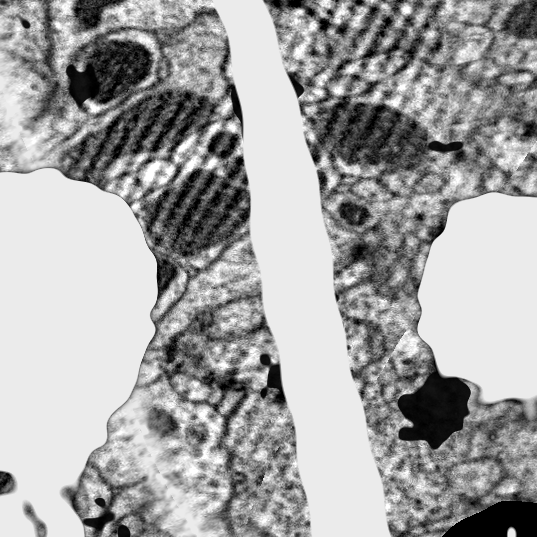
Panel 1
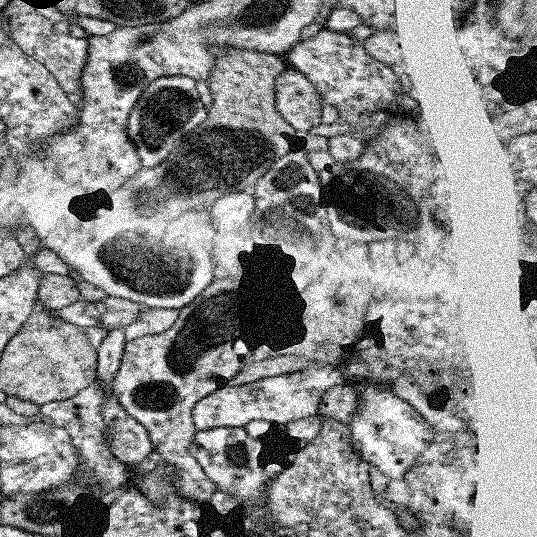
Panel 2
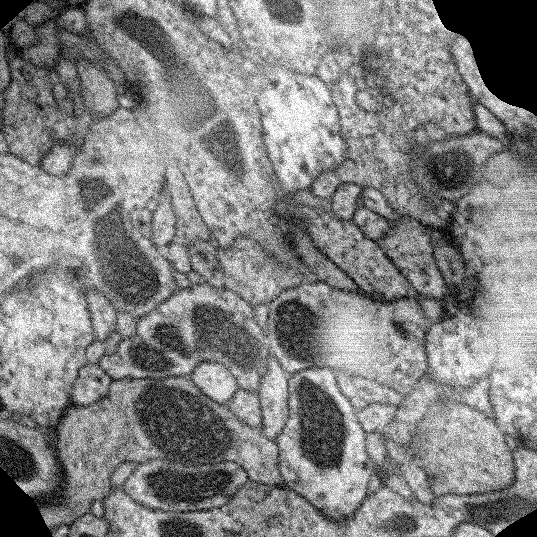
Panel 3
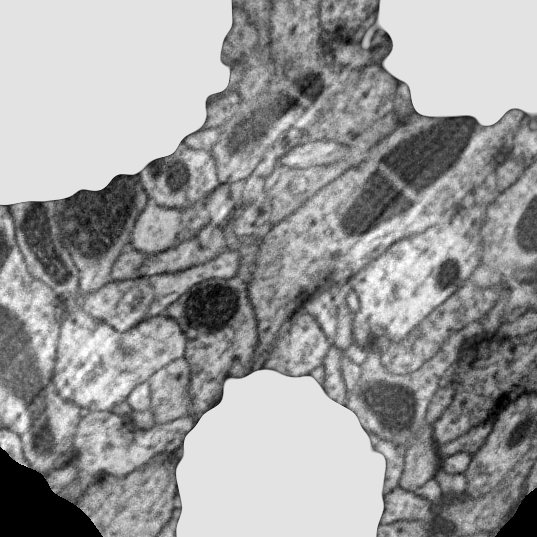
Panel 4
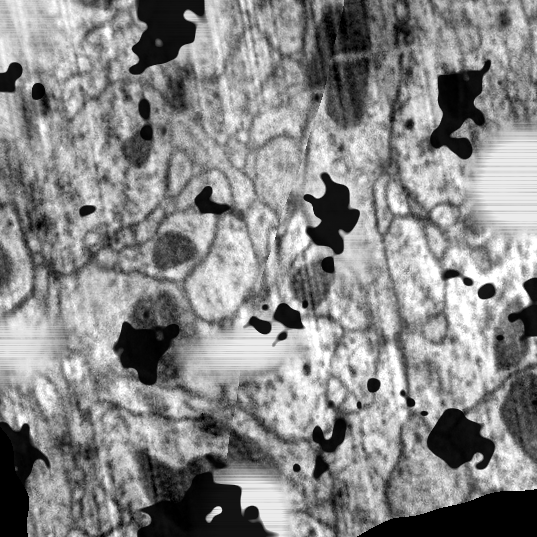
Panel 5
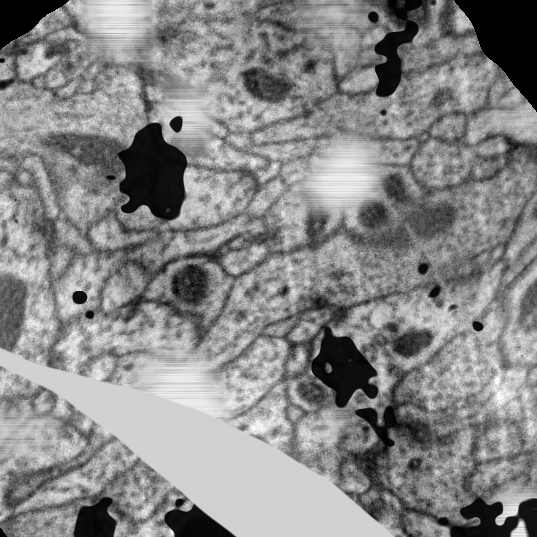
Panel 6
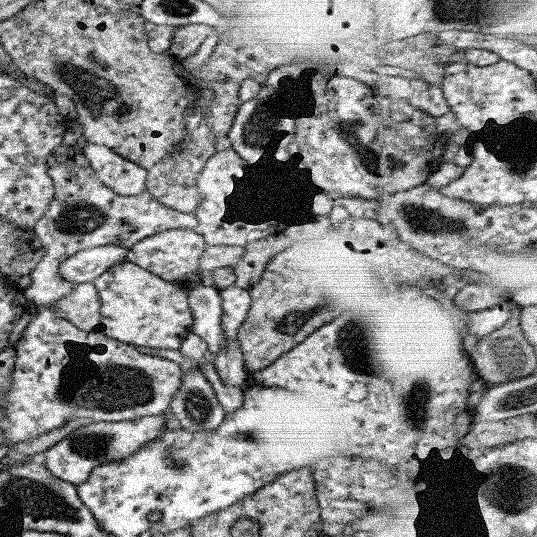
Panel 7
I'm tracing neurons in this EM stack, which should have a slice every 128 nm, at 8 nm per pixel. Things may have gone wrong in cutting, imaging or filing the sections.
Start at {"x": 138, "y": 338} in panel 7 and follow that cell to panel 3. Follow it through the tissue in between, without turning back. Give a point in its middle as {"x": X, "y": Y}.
{"x": 322, "y": 448}

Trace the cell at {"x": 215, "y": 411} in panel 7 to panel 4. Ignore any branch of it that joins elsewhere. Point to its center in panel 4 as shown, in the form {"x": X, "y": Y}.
{"x": 393, "y": 406}

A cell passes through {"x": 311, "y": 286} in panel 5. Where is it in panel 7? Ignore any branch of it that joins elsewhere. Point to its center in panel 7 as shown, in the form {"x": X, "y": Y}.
{"x": 174, "y": 255}

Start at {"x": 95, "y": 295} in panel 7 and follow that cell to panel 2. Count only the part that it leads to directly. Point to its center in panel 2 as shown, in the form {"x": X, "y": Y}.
{"x": 148, "y": 322}

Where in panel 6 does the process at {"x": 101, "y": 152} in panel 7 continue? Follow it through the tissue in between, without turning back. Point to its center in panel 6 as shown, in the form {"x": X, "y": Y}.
{"x": 108, "y": 234}

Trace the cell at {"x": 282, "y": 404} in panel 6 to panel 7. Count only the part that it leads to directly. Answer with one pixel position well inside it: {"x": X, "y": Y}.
{"x": 73, "y": 460}

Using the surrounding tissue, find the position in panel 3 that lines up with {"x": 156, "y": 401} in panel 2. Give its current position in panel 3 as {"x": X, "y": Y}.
{"x": 410, "y": 330}

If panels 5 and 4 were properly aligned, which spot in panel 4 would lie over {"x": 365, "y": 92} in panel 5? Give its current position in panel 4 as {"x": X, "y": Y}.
{"x": 386, "y": 221}

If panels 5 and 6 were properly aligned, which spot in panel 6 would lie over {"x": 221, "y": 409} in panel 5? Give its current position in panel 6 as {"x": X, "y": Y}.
{"x": 72, "y": 263}

